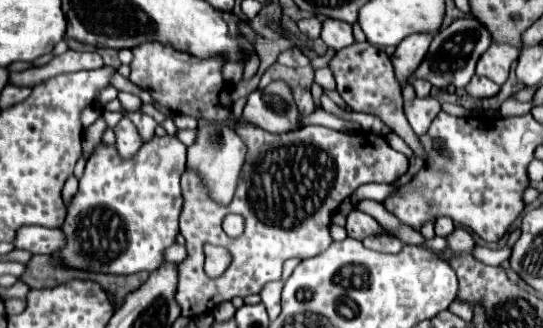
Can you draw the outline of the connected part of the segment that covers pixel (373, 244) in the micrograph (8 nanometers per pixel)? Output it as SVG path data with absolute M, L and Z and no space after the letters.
M370 235L362 241L368 249L378 251L378 253L398 253L404 249L406 243L402 243L400 239L392 237L392 235Z

